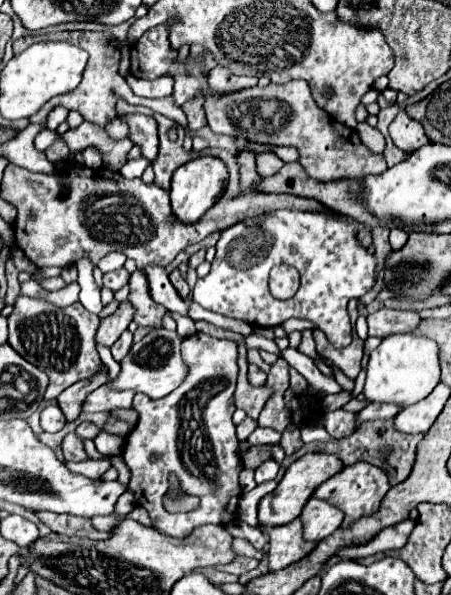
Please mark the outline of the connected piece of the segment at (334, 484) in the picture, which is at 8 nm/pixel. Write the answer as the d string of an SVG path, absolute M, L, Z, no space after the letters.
M355 462L351 466L345 466L341 472L337 472L335 476L331 476L327 482L323 482L319 488L315 488L313 496L327 500L329 504L337 506L345 516L343 522L339 526L339 530L347 530L351 528L353 522L357 522L363 516L371 516L379 510L383 496L387 494L387 490L391 488L387 474L383 470L379 470L377 466L369 464L369 462Z

